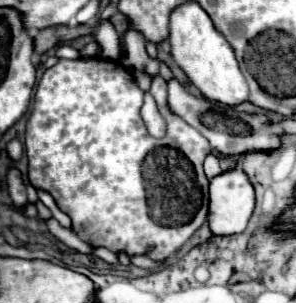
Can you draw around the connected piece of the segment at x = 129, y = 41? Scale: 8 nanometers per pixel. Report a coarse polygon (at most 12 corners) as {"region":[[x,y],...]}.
{"region":[[127,31],[121,39],[123,67],[159,73],[159,61],[147,55],[143,35]]}

